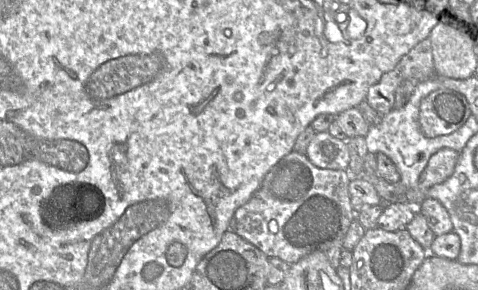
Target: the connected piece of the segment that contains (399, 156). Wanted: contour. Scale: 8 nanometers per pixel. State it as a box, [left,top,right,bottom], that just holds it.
[365,77,460,189]

